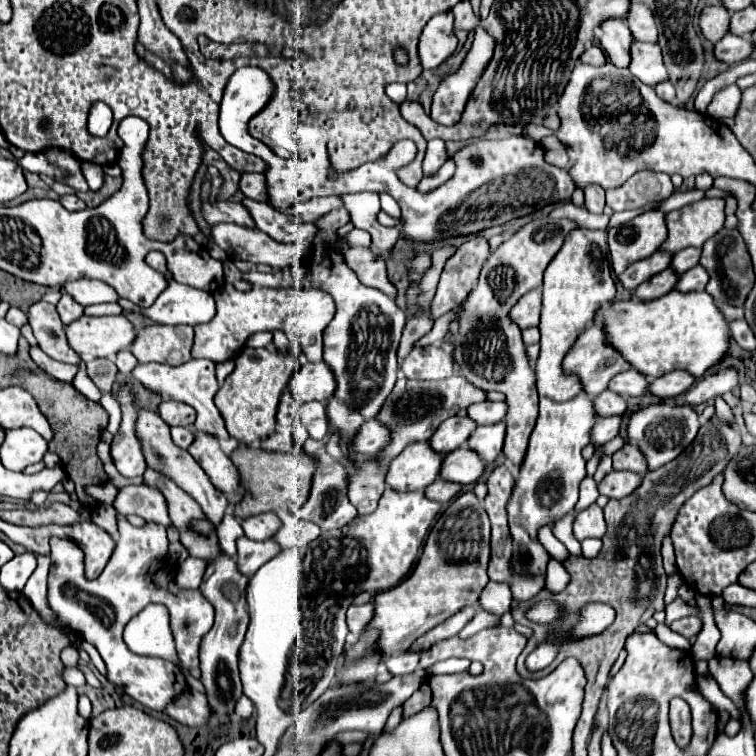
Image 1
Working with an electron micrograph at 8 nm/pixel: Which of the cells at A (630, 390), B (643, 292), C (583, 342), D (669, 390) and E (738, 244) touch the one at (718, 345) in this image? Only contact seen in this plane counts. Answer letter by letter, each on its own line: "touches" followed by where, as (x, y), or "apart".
A: touches (641, 373)
B: touches (653, 298)
C: touches (612, 345)
D: touches (677, 369)
E: touches (711, 295)

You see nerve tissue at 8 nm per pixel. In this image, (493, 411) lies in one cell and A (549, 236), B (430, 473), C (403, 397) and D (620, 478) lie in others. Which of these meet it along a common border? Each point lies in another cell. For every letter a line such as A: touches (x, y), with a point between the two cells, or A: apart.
A: touches (507, 410)
B: apart
C: touches (476, 402)
D: apart

